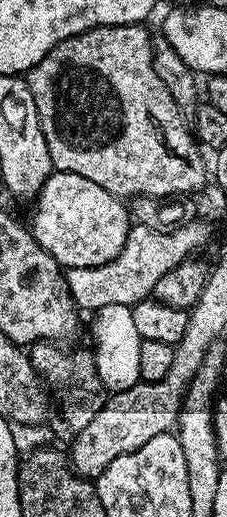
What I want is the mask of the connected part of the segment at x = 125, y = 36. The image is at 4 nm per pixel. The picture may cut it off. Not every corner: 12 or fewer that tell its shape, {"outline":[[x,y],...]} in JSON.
{"outline":[[145,24],[25,74],[48,155],[114,197],[194,195],[208,161]]}

